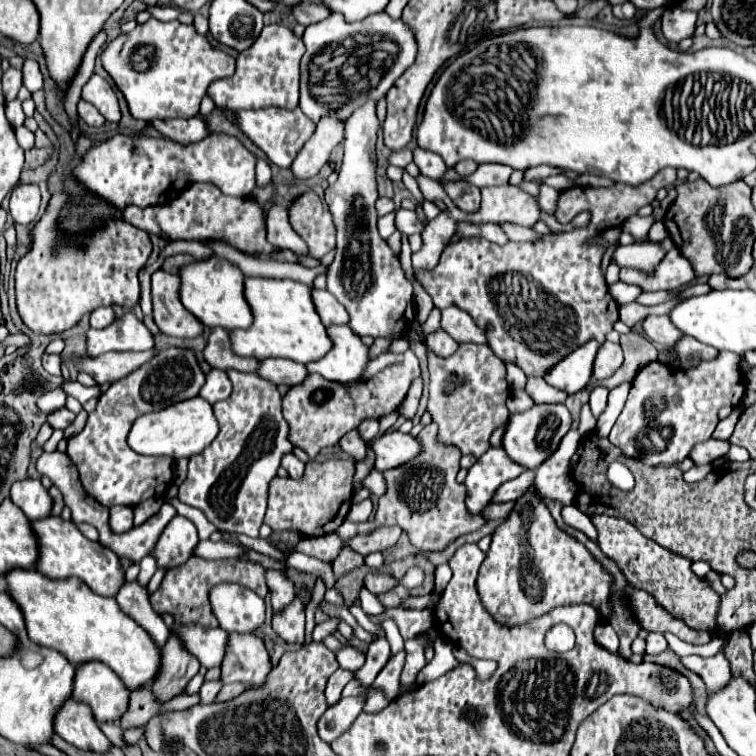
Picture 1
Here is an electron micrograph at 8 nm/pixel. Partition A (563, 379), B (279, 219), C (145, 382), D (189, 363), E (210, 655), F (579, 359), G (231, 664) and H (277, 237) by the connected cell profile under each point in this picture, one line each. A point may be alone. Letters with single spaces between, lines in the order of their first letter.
A F
B H
C D
E
G

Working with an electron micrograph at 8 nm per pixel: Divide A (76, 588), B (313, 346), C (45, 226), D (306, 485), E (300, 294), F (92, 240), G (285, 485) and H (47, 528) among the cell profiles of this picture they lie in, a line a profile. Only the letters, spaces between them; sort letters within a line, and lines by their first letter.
A
B E
C F
D G
H

